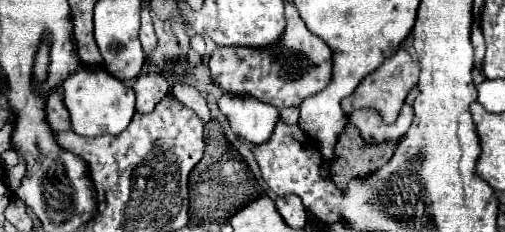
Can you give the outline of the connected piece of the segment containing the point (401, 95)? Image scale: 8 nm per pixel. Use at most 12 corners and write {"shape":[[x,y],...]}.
{"shape":[[404,48],[386,58],[342,100],[350,116],[378,108],[384,122],[400,114],[418,82],[418,64]]}

